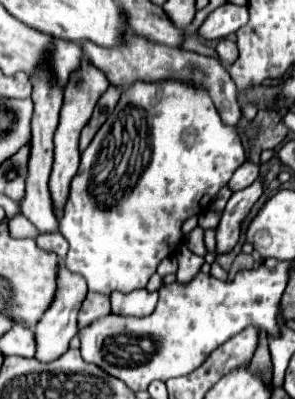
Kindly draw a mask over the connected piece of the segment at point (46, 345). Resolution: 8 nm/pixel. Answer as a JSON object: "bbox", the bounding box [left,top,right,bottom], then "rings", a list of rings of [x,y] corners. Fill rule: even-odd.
{"bbox":[34,260,88,362],"rings":[[[58,260],[56,284],[58,284],[58,288],[56,288],[54,300],[52,300],[52,304],[48,306],[48,310],[40,316],[40,320],[38,320],[36,328],[34,328],[36,338],[38,338],[36,360],[40,360],[40,362],[50,362],[50,360],[54,360],[54,358],[60,358],[60,356],[68,350],[70,340],[72,340],[72,338],[76,336],[76,332],[78,332],[78,320],[76,320],[78,310],[80,310],[80,306],[82,306],[82,302],[84,302],[84,298],[86,298],[86,292],[88,292],[86,282],[84,282],[78,274],[70,272],[70,270],[64,266],[64,260]]]}

